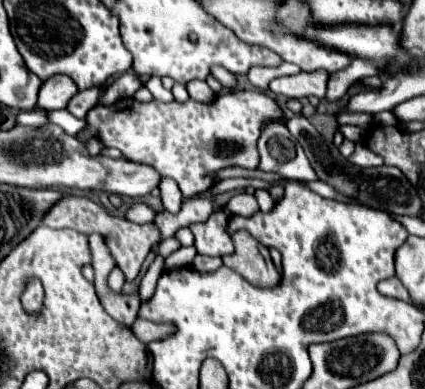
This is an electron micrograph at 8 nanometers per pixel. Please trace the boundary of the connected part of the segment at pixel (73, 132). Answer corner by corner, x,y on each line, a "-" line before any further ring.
65,109
47,113
47,121
49,121
51,125
61,127
61,129
71,137
77,137
79,133
83,133
83,131
87,129
87,121
85,121
85,119
75,119
75,115
71,115
71,113
65,111

